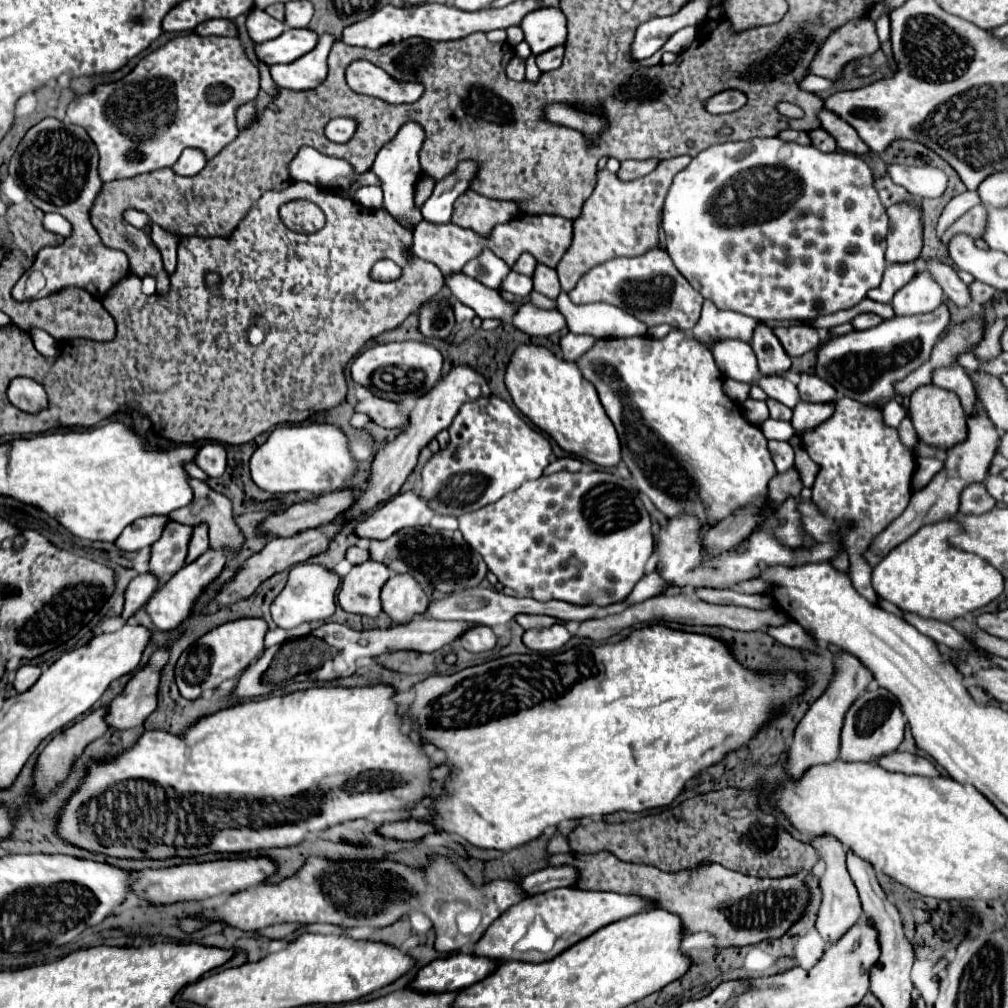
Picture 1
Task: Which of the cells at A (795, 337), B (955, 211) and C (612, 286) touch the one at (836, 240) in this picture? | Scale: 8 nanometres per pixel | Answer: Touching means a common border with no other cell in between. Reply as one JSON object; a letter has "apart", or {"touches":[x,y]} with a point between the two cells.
{"A":{"touches":[789,322]},"B":"apart","C":{"touches":[681,272]}}

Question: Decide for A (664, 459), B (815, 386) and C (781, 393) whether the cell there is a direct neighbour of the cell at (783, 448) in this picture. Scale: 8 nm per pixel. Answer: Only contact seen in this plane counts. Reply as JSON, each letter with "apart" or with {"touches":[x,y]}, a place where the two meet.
{"A":{"touches":[772,458]},"B":"apart","C":"apart"}

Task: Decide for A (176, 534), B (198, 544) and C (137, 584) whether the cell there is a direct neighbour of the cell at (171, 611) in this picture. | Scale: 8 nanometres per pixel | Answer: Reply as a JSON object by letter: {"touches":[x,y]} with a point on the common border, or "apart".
{"A":{"touches":[172,576]},"B":{"touches":[197,557]},"C":{"touches":[150,597]}}

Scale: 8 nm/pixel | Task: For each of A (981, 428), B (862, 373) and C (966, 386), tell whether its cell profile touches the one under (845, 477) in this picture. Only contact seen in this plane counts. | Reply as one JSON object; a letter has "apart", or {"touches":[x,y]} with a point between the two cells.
{"A":{"touches":[883,529]},"B":{"touches":[859,401]},"C":"apart"}

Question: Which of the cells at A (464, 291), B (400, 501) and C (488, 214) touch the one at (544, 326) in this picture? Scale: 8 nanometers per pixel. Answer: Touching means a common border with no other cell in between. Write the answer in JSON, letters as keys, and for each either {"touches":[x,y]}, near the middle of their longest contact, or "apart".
{"A":{"touches":[515,312]},"B":"apart","C":"apart"}

